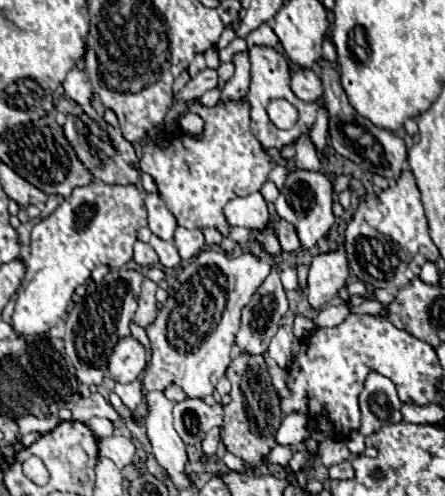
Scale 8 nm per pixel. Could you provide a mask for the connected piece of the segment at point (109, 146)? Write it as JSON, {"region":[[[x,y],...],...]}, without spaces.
{"region":[[[69,114],[67,116],[67,122],[63,124],[63,130],[65,130],[65,138],[69,140],[69,144],[73,146],[77,158],[83,162],[83,166],[91,172],[93,180],[101,180],[105,184],[137,184],[141,180],[141,174],[139,174],[139,168],[137,168],[137,154],[135,154],[135,148],[131,142],[127,142],[123,136],[121,136],[121,130],[117,128],[107,128],[107,132],[99,132],[93,134],[89,124],[83,122],[79,116],[75,114]]]}

